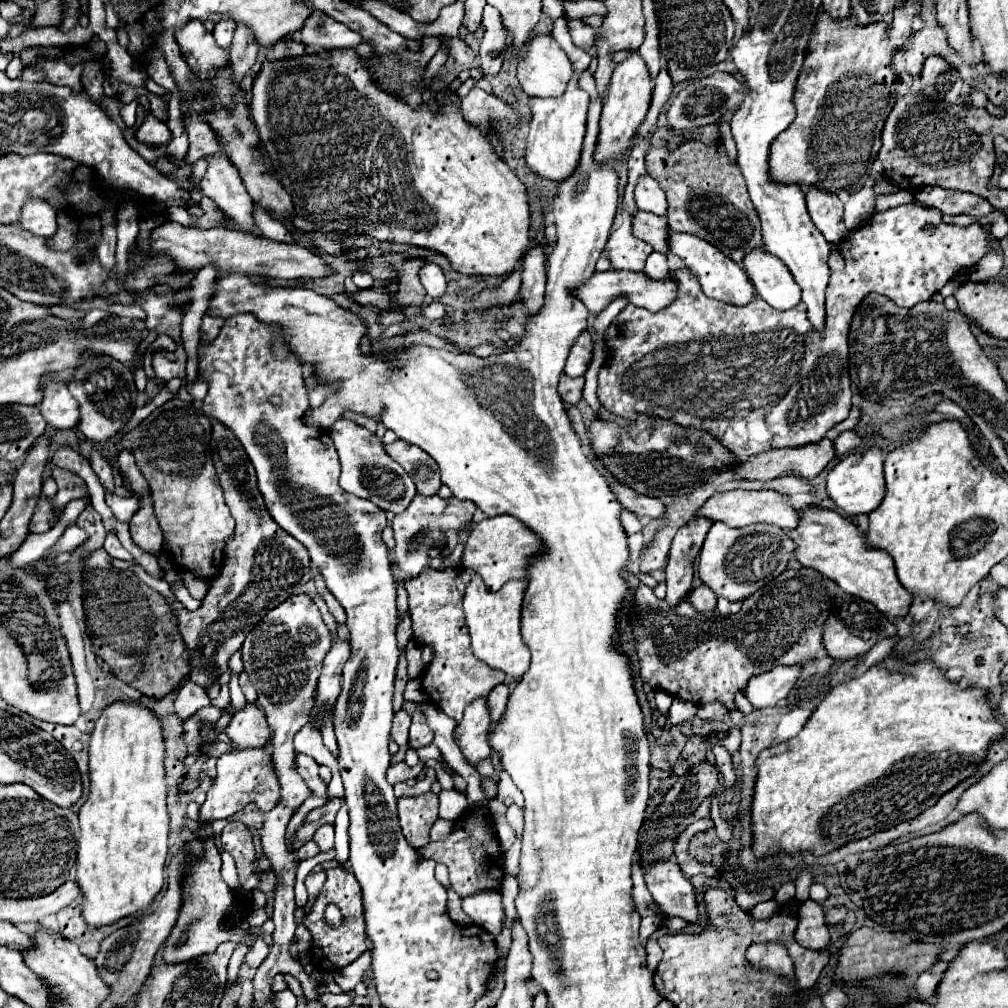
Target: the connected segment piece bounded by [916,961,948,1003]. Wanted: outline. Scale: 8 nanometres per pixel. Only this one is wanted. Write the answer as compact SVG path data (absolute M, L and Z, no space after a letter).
M938 961L936 965L932 965L928 971L924 971L924 973L918 977L916 991L918 991L918 995L920 995L922 1001L926 1001L926 999L928 999L930 1003L934 1001L936 989L938 989L938 985L940 985L940 981L942 981L946 969L948 969L948 963L946 963L946 961Z

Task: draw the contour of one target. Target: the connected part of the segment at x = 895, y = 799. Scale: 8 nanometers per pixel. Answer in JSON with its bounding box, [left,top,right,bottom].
[752,653,1006,857]

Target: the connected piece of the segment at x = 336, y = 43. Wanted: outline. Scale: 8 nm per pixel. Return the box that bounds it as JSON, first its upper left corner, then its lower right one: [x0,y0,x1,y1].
[296,9,366,51]

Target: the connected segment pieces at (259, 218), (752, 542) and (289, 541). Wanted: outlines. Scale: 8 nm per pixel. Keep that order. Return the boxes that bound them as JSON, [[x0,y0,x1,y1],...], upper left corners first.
[[254,205,294,243],[698,521,794,601],[112,421,312,687]]

